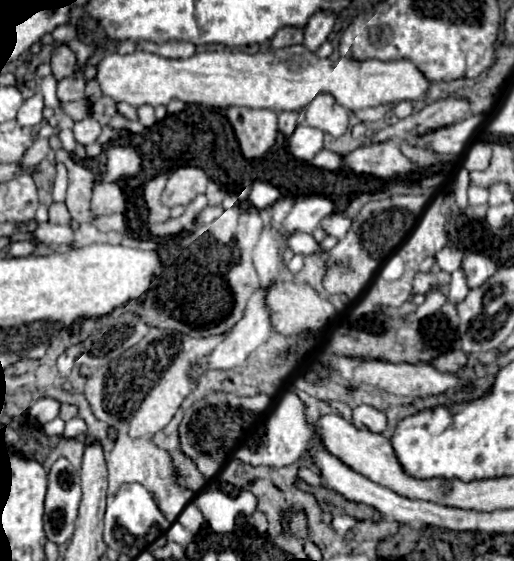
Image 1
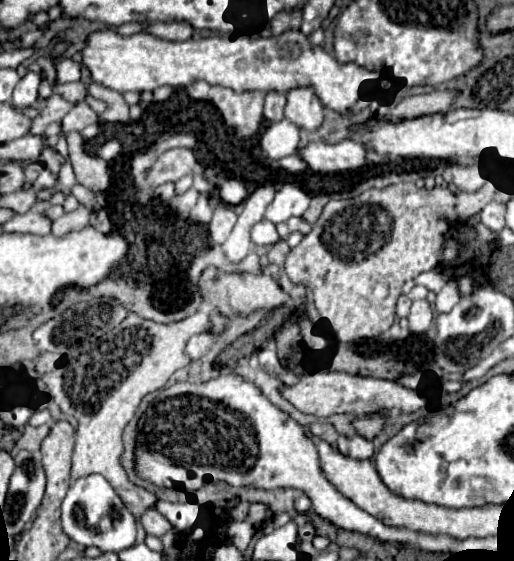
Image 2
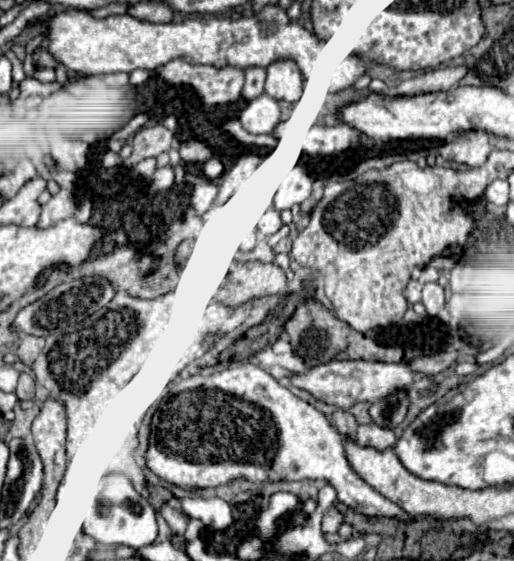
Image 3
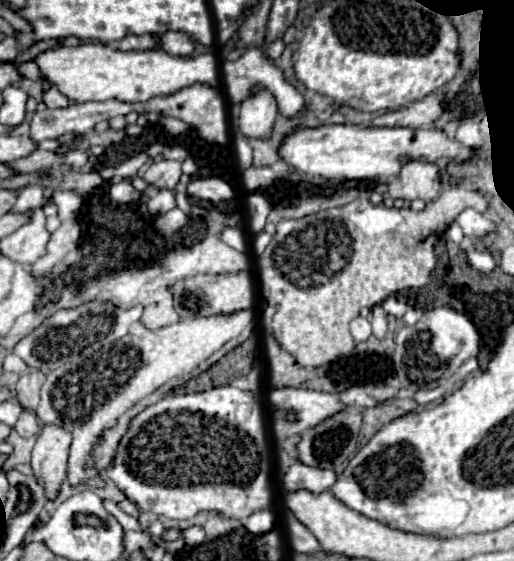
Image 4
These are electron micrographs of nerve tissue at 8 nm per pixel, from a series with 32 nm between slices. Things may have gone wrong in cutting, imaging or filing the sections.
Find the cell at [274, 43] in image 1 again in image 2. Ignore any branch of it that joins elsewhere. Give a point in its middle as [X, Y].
[285, 21]

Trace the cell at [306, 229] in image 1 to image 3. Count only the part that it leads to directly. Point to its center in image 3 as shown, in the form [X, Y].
[296, 185]

